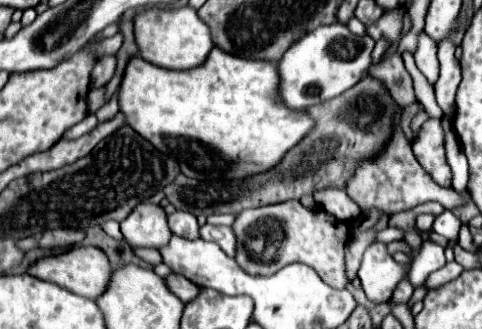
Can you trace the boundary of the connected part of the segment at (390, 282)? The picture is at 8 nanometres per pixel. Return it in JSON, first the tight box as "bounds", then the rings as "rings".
{"bounds":[358,242,404,304],"rings":[[[376,242],[364,252],[358,278],[368,300],[376,304],[388,302],[394,288],[404,278],[404,266],[394,262],[382,242]]]}

